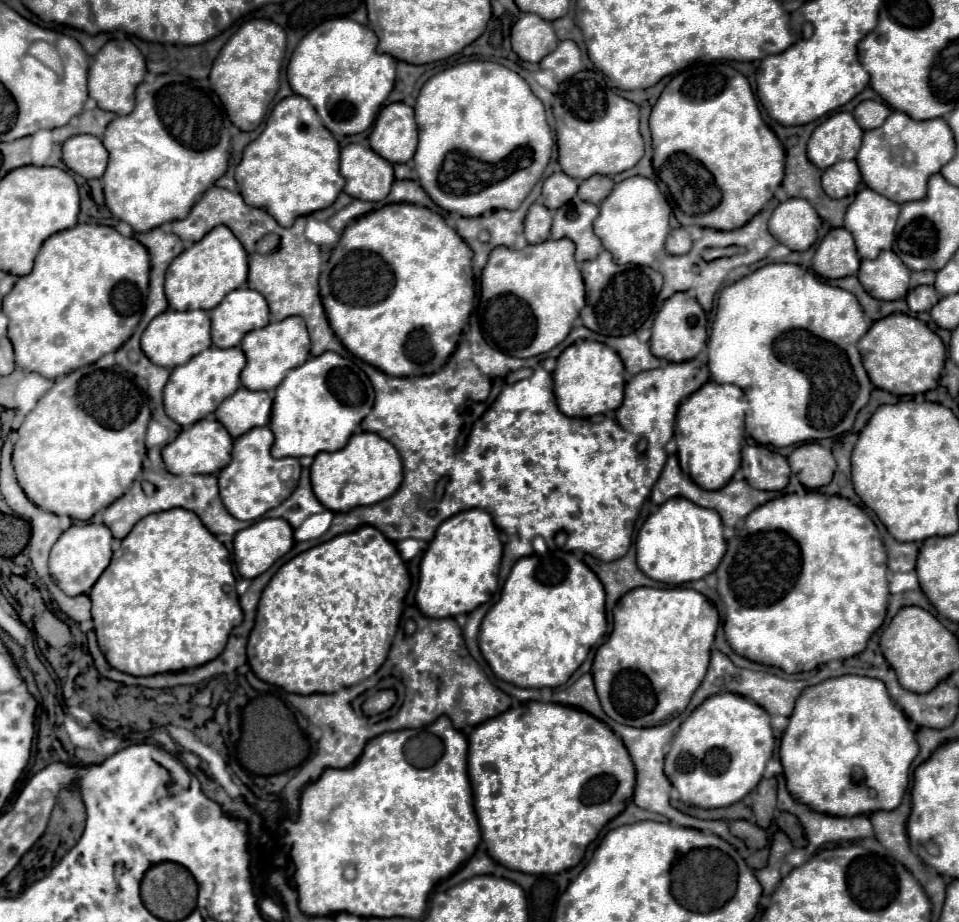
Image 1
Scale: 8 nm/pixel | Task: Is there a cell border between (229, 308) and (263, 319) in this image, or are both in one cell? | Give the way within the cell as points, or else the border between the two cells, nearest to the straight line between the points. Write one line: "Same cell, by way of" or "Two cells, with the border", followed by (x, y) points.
Same cell, by way of (232, 315)

